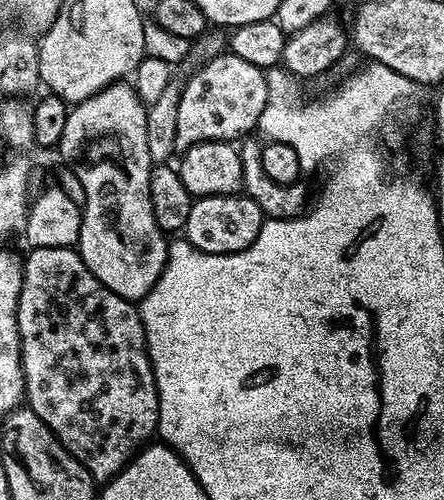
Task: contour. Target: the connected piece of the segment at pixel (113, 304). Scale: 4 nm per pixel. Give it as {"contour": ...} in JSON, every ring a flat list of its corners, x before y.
{"contour":[[74,247,67,248,32,248,26,253,23,261,23,281,21,282,21,294,19,295,19,305,17,306,17,330,19,331,19,345,21,346,21,362,23,363,23,391,25,393,26,407,33,410,33,414,37,414,37,418,41,418,41,422,45,422,45,426,49,426,49,430,60,440,69,450,69,454,73,454,85,466,85,470,89,470,89,474,97,482,106,482,121,471,126,464,130,464,140,452,143,451,145,445,156,435,159,426,159,399,157,398,157,386,153,378,153,370,151,369,151,359,147,353,147,343,145,342,145,330,143,323,139,317,139,309,132,301,121,298,117,294,113,294,113,290,109,290,93,275,85,266,85,262,79,257,78,251]]}

